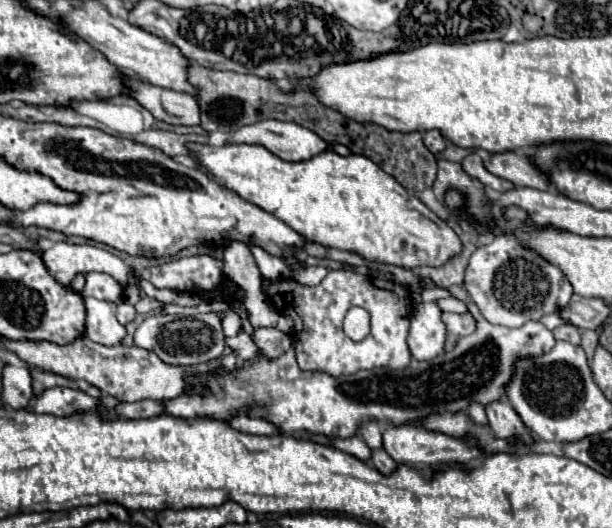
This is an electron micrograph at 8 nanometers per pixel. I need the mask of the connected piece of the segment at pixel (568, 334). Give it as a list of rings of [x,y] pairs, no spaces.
[[[570,323],[558,325],[558,327],[554,329],[554,337],[556,337],[556,339],[562,339],[562,341],[568,341],[568,343],[572,343],[572,345],[580,345],[580,333],[578,333],[578,329],[576,329],[574,325],[570,325]]]

